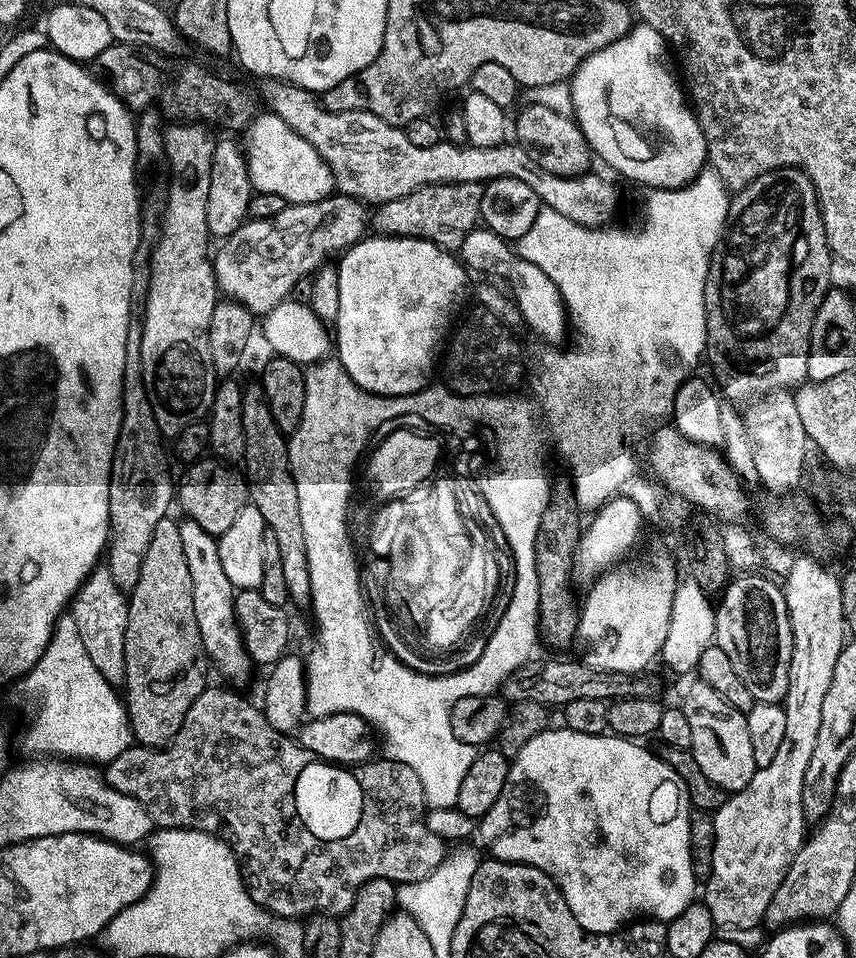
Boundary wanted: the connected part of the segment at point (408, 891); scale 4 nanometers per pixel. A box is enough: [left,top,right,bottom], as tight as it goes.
[396,846,478,940]

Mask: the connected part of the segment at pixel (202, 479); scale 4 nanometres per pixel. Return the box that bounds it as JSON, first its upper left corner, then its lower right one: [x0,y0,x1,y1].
[178,458,250,537]

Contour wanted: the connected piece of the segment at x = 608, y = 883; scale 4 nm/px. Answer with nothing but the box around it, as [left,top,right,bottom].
[478,726,698,934]

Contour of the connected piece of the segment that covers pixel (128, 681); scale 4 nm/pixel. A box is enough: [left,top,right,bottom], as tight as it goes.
[122,518,210,748]

